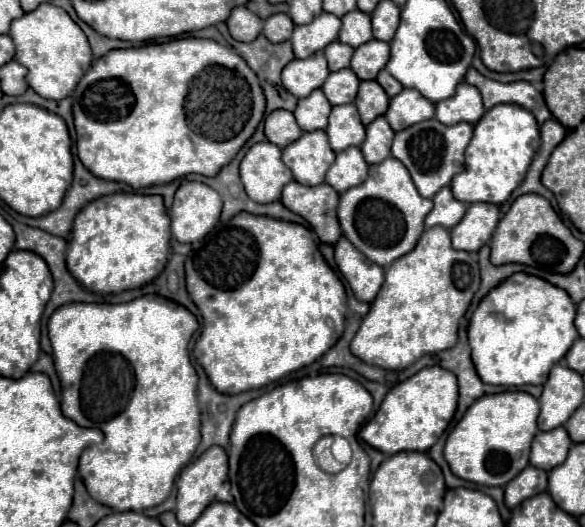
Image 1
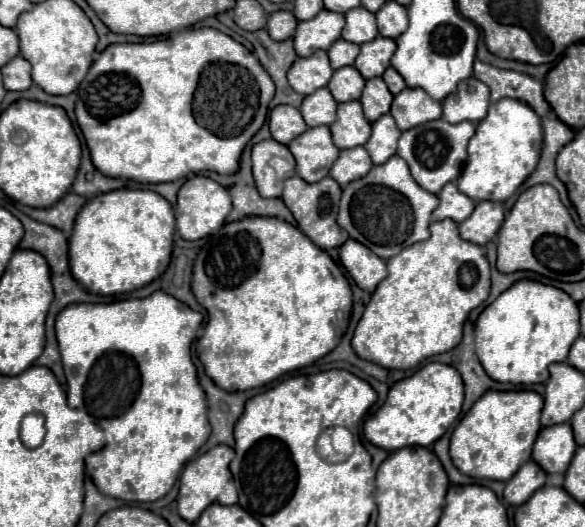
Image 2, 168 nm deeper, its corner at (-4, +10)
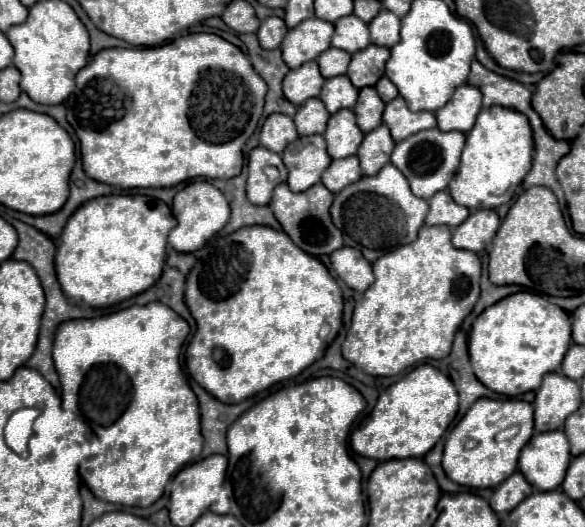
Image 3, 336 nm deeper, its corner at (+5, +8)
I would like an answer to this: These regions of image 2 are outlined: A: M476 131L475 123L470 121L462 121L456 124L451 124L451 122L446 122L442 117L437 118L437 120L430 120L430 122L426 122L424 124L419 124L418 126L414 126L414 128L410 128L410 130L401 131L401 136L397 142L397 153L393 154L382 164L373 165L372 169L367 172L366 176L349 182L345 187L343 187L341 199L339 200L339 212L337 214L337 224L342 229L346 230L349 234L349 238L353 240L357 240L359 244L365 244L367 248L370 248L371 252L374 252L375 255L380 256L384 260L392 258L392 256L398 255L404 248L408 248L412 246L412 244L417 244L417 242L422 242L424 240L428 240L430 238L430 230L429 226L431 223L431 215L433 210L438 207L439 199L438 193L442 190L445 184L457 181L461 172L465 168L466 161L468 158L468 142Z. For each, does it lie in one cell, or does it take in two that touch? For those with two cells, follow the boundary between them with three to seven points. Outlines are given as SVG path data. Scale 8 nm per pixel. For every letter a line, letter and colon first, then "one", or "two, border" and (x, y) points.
A: two, border (396, 153), (406, 162), (411, 177), (426, 190), (437, 195)

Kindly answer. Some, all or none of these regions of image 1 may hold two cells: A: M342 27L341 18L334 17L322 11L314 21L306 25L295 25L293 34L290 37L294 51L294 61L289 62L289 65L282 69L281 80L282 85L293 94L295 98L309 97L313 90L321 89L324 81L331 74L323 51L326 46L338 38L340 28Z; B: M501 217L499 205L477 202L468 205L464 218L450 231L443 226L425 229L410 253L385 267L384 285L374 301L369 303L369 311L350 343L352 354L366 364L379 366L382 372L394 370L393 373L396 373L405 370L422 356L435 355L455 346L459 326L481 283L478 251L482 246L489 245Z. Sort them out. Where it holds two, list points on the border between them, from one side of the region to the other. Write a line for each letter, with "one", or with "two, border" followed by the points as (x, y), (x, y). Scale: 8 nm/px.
A: two, border (322, 51), (312, 53), (307, 57), (295, 58)
B: two, border (449, 231), (450, 243), (456, 249), (477, 252)

